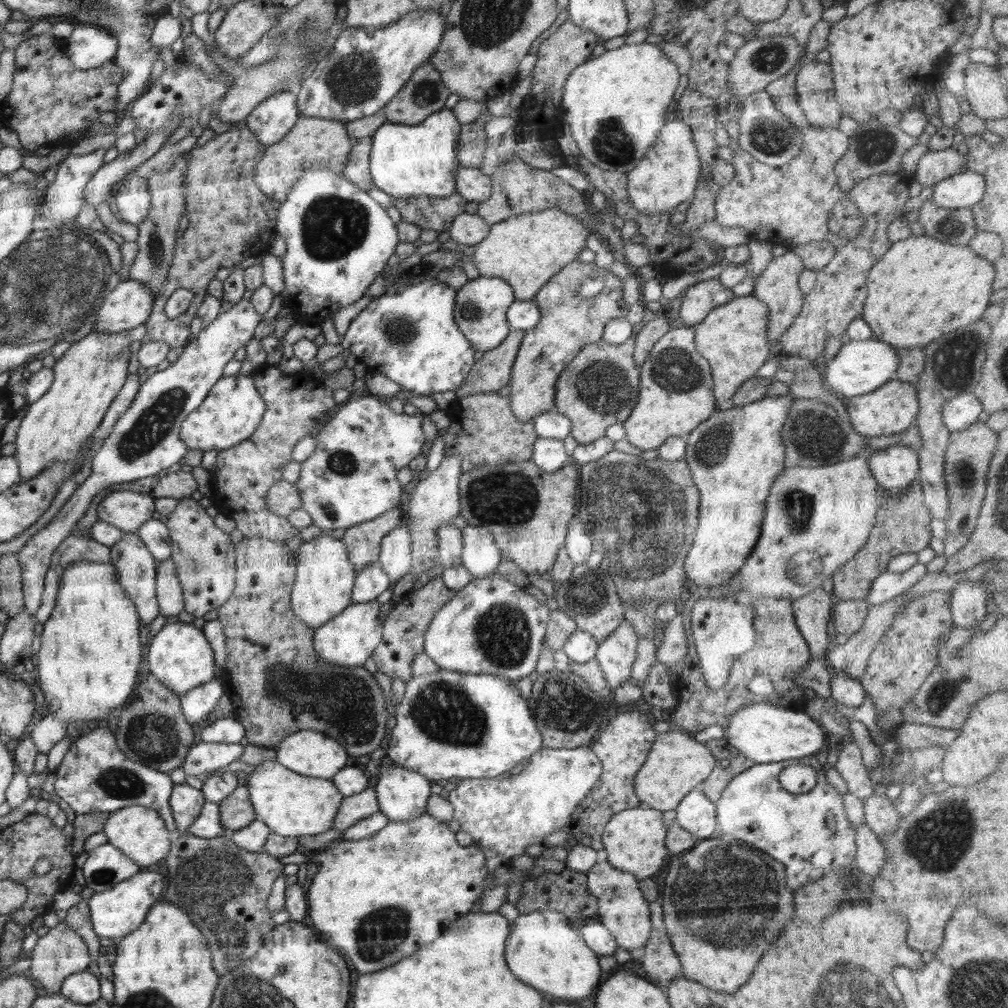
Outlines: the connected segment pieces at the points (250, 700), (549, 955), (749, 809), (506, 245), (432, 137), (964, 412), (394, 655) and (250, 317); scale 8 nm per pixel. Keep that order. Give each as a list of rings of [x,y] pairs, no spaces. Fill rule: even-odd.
[[[244,538],[235,544],[235,563],[236,563],[236,582],[232,594],[227,602],[224,602],[220,608],[216,609],[218,620],[222,623],[225,634],[225,647],[227,652],[226,662],[224,663],[224,672],[221,674],[220,681],[224,692],[230,698],[234,715],[238,718],[238,722],[244,725],[246,740],[254,746],[272,748],[276,750],[280,743],[294,732],[299,730],[316,730],[326,736],[333,738],[340,746],[344,747],[347,754],[355,756],[370,755],[376,748],[380,747],[380,742],[386,736],[386,721],[389,713],[386,711],[386,702],[382,695],[382,689],[374,679],[374,675],[370,673],[363,665],[349,666],[344,668],[340,666],[338,672],[326,672],[326,668],[330,666],[328,662],[322,662],[320,656],[316,654],[313,647],[315,629],[305,622],[302,622],[292,611],[291,608],[291,592],[292,585],[295,581],[296,553],[290,550],[285,542],[274,542],[267,538]]]
[[[541,910],[519,915],[510,929],[505,944],[505,959],[512,974],[527,985],[535,987],[546,998],[578,1003],[586,998],[600,982],[598,955],[574,930],[569,918],[558,911]]]
[[[816,756],[795,760],[756,764],[735,776],[722,791],[721,797],[714,802],[718,829],[724,837],[740,838],[748,844],[762,848],[774,860],[786,866],[786,882],[791,892],[822,878],[827,870],[814,868],[810,862],[818,850],[831,850],[833,860],[831,872],[845,872],[845,888],[852,891],[850,874],[857,846],[855,845],[855,826],[847,819],[843,806],[843,795],[826,781],[827,766],[818,763]],[[805,764],[814,767],[817,783],[812,790],[802,794],[792,794],[784,790],[778,777],[785,766]]]
[[[550,208],[534,213],[520,214],[491,225],[486,238],[473,245],[469,255],[480,275],[505,280],[513,288],[515,300],[530,301],[554,274],[577,258],[578,253],[586,246],[586,237],[590,233],[592,230],[589,230],[579,218],[558,208]]]
[[[448,108],[430,114],[428,118],[413,126],[401,123],[385,123],[380,126],[373,135],[369,158],[369,171],[374,186],[397,200],[408,200],[413,196],[421,195],[440,198],[454,195],[456,175],[462,167],[457,159],[457,140],[460,137],[461,128],[461,122],[452,109]]]
[[[972,392],[960,393],[958,396],[947,400],[941,414],[944,424],[951,433],[972,426],[978,421],[978,416],[982,411],[982,404]]]
[[[432,576],[426,579],[419,590],[410,590],[399,604],[393,606],[391,613],[382,620],[381,643],[371,654],[377,668],[390,676],[392,680],[401,678],[405,682],[409,681],[413,677],[412,661],[423,651],[425,632],[430,621],[453,595],[454,591],[445,585],[440,576]]]
[[[242,298],[232,303],[224,314],[219,314],[185,345],[184,350],[180,350],[176,362],[166,370],[156,372],[142,384],[138,398],[134,398],[133,405],[119,418],[113,432],[96,452],[92,474],[78,486],[59,513],[43,529],[32,535],[22,550],[15,554],[21,568],[26,612],[35,614],[41,608],[45,576],[52,564],[53,554],[63,540],[74,533],[74,526],[85,515],[96,494],[110,485],[157,476],[162,470],[180,462],[189,450],[179,435],[181,424],[205,402],[214,383],[222,378],[226,364],[234,359],[237,350],[246,347],[262,319],[263,314],[258,314],[251,301]]]

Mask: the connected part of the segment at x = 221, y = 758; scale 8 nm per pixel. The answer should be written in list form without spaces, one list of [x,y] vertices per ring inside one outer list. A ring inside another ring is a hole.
[[[201,741],[188,749],[185,761],[181,766],[184,768],[185,776],[202,778],[201,775],[228,766],[234,760],[238,760],[243,750],[240,743]]]

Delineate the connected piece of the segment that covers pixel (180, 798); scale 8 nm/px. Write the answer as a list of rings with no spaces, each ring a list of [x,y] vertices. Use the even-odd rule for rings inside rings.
[[[182,783],[173,786],[169,802],[176,830],[188,833],[190,824],[200,816],[206,801],[201,790]]]

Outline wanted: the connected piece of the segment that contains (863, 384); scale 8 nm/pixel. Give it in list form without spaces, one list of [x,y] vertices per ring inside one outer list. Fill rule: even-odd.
[[[851,340],[844,343],[840,352],[828,362],[824,378],[835,394],[848,400],[850,397],[868,394],[886,385],[886,382],[894,379],[893,374],[898,367],[899,358],[896,355],[896,347],[891,344],[884,344],[879,340]]]

